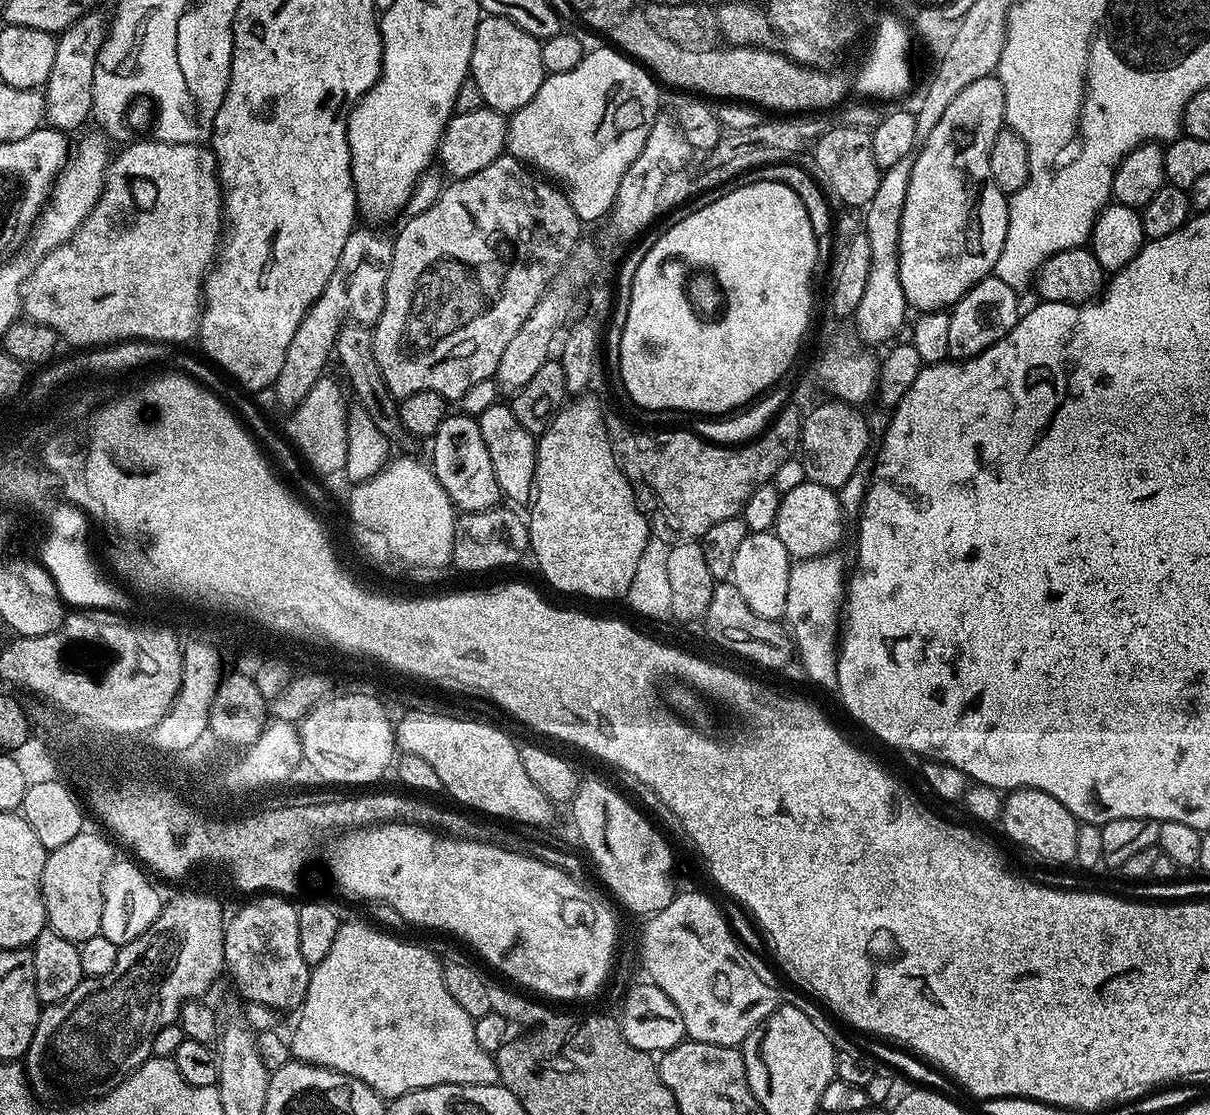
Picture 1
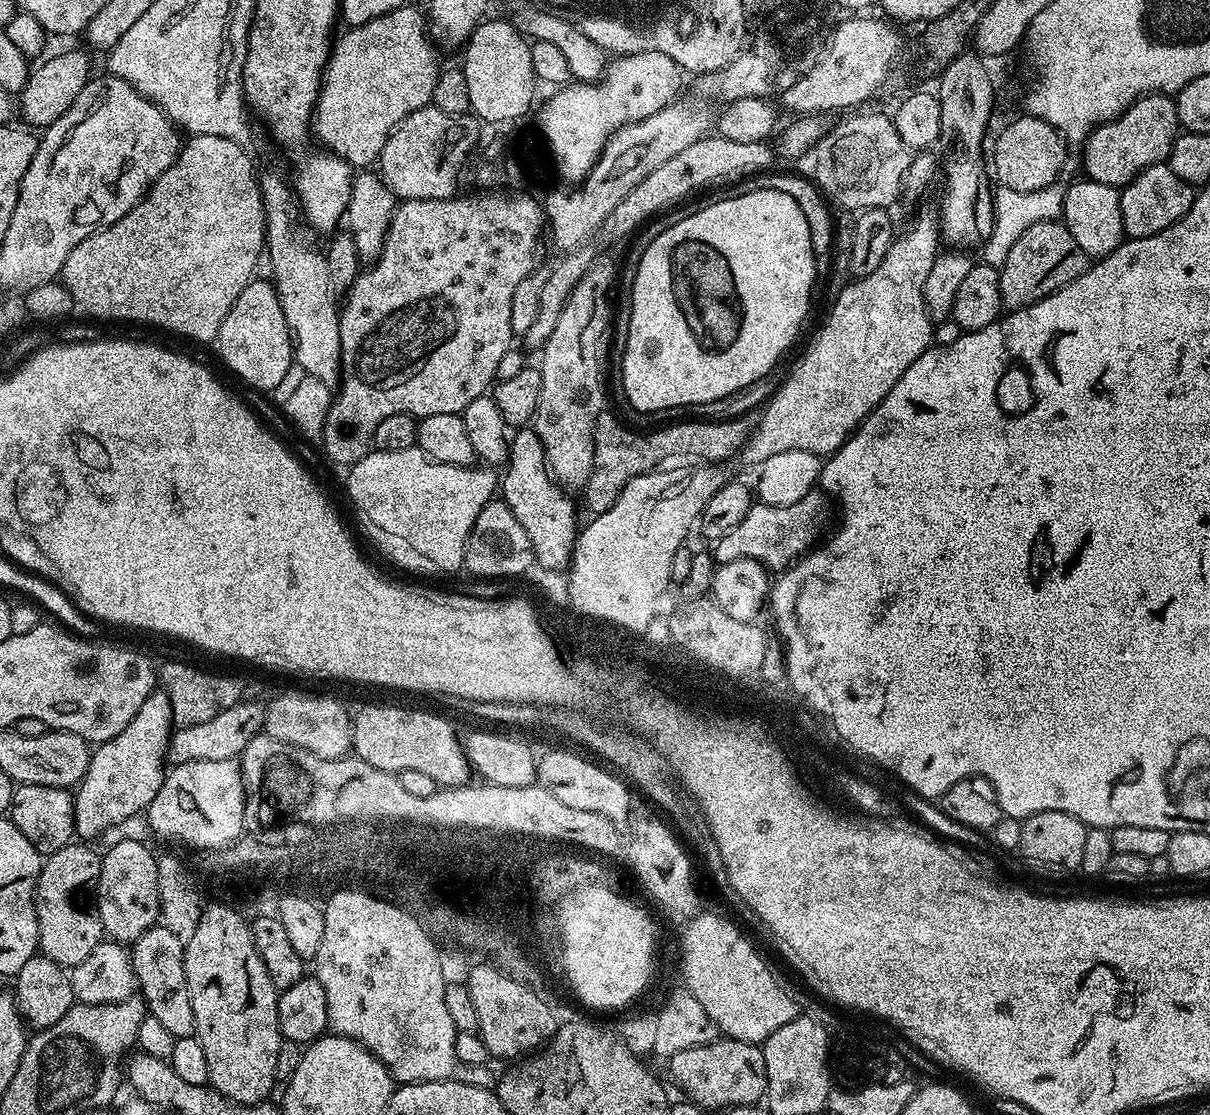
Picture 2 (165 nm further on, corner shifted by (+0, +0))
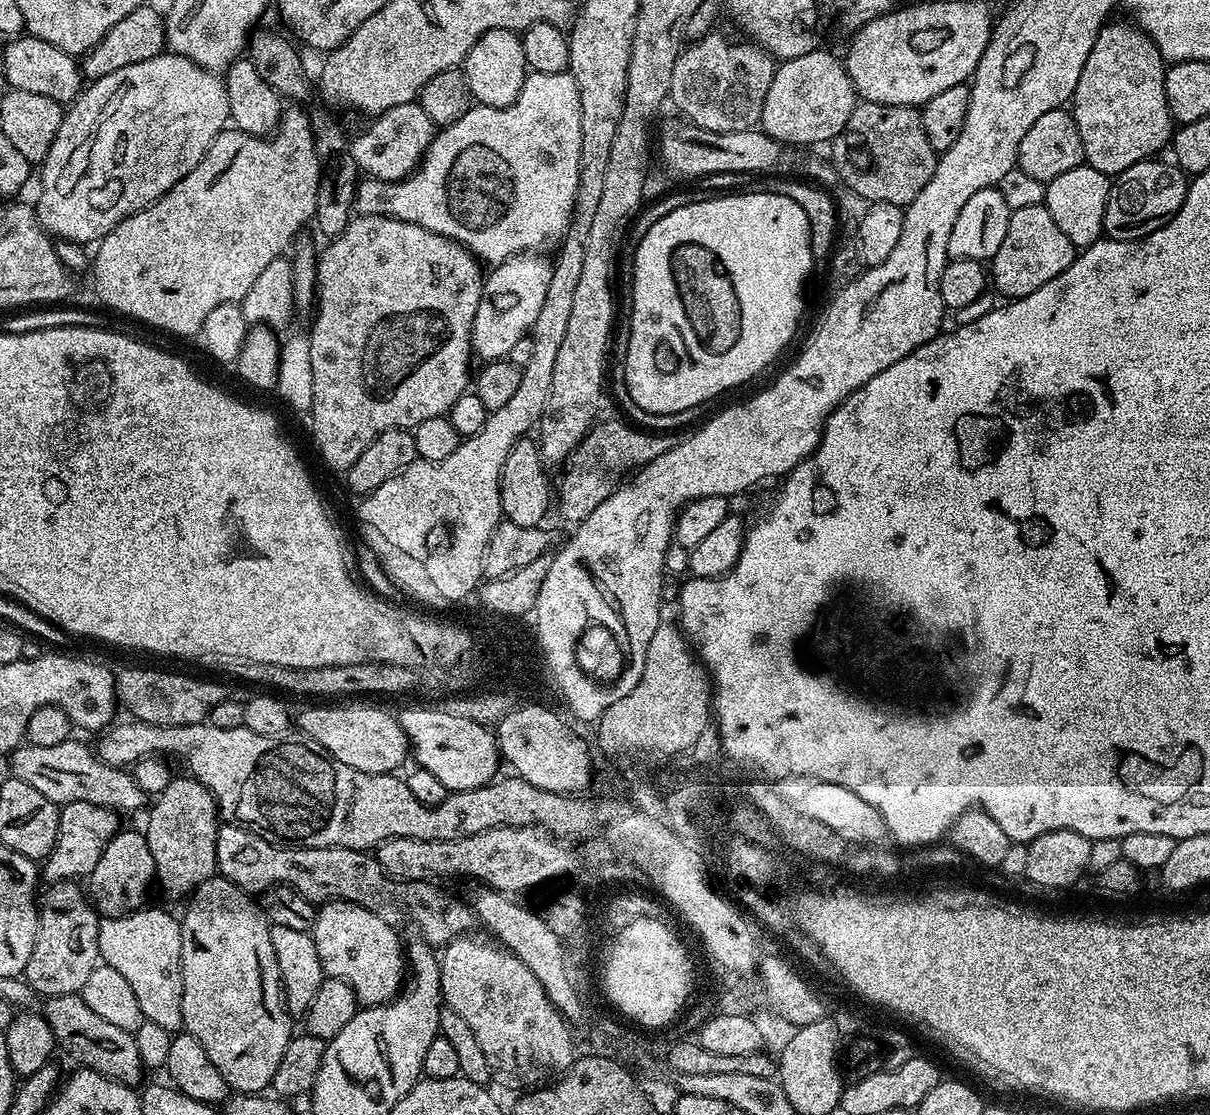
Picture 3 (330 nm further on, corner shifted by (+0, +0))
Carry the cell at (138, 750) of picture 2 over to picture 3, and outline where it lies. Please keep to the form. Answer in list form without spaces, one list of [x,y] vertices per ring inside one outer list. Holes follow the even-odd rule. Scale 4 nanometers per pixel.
[[[70,802],[60,808],[58,818],[58,838],[54,842],[54,850],[50,850],[47,860],[42,864],[42,876],[52,884],[60,884],[64,880],[83,881],[91,876],[94,866],[98,866],[98,858],[102,858],[102,850],[112,841],[112,837],[121,831],[121,817],[109,808],[94,806],[90,802]]]

